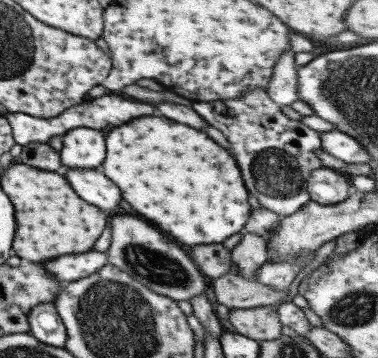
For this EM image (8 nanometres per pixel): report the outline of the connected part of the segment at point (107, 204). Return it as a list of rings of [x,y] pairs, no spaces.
[[[60,168],[64,178],[68,180],[70,188],[88,204],[114,214],[118,210],[120,192],[118,188],[98,170],[78,170],[78,168]]]

